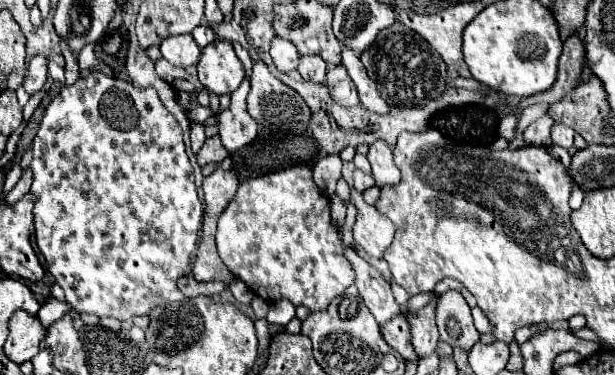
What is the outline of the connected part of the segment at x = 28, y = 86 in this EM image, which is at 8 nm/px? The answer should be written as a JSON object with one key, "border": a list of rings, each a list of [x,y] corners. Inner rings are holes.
{"border":[[[35,56],[31,58],[29,62],[29,70],[27,70],[27,76],[25,76],[25,82],[23,82],[23,88],[27,94],[35,94],[43,88],[47,80],[47,60],[43,56]]]}

